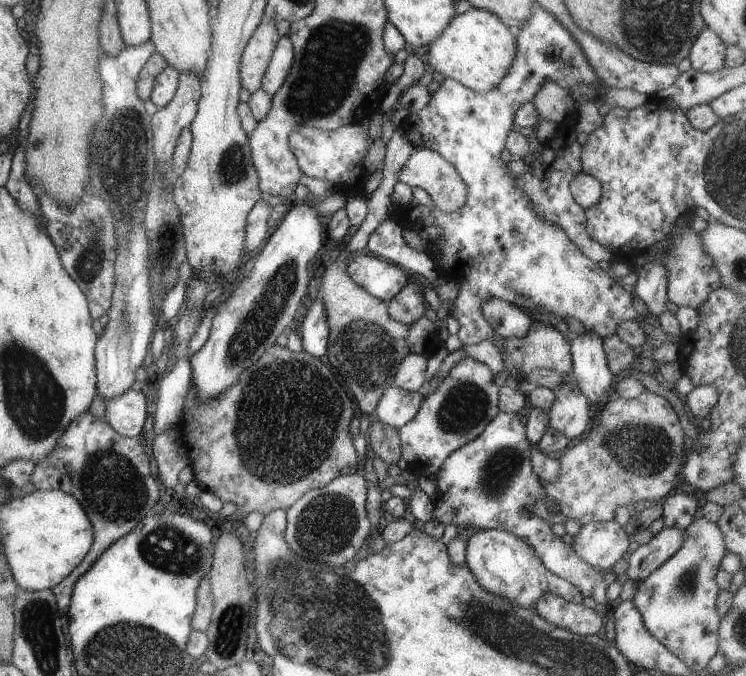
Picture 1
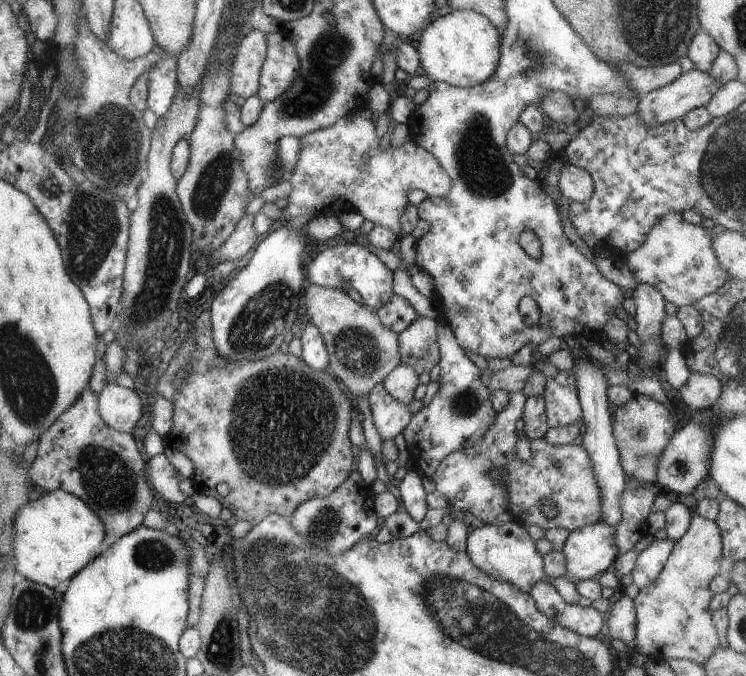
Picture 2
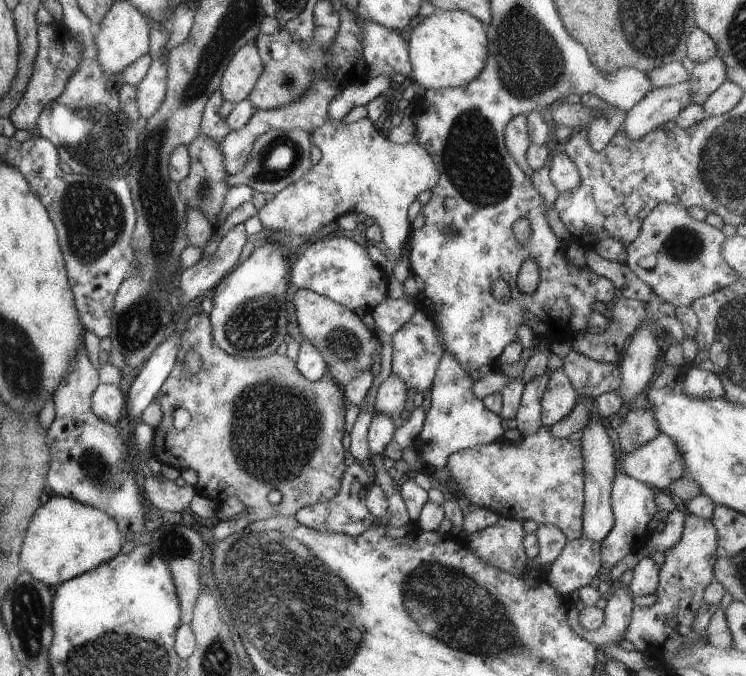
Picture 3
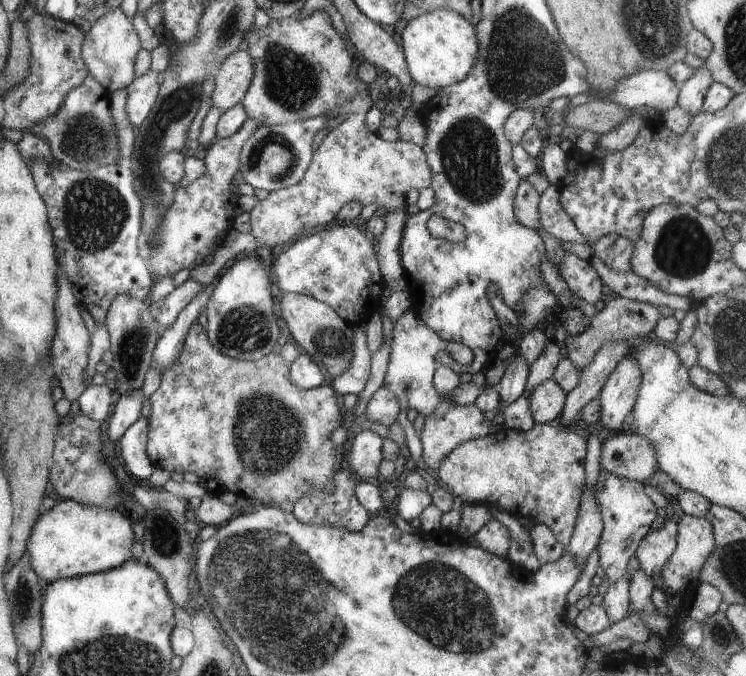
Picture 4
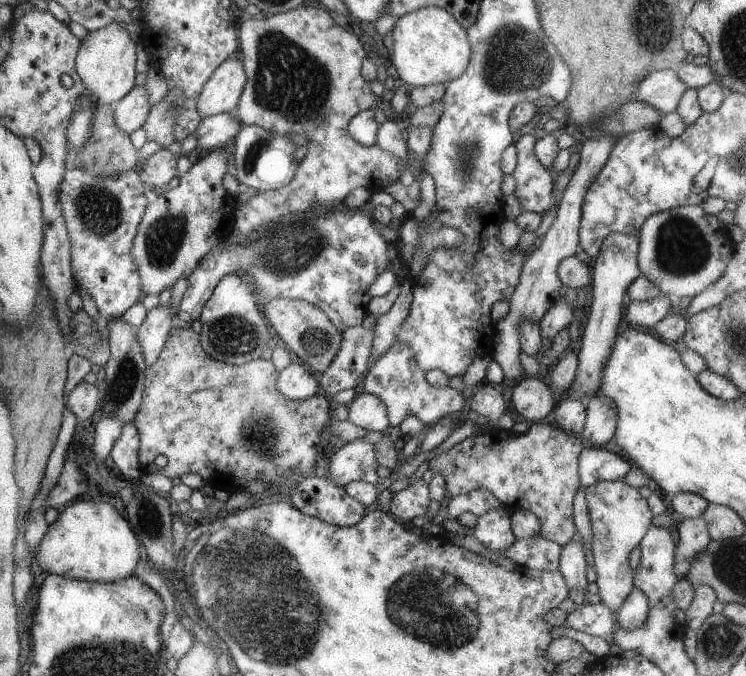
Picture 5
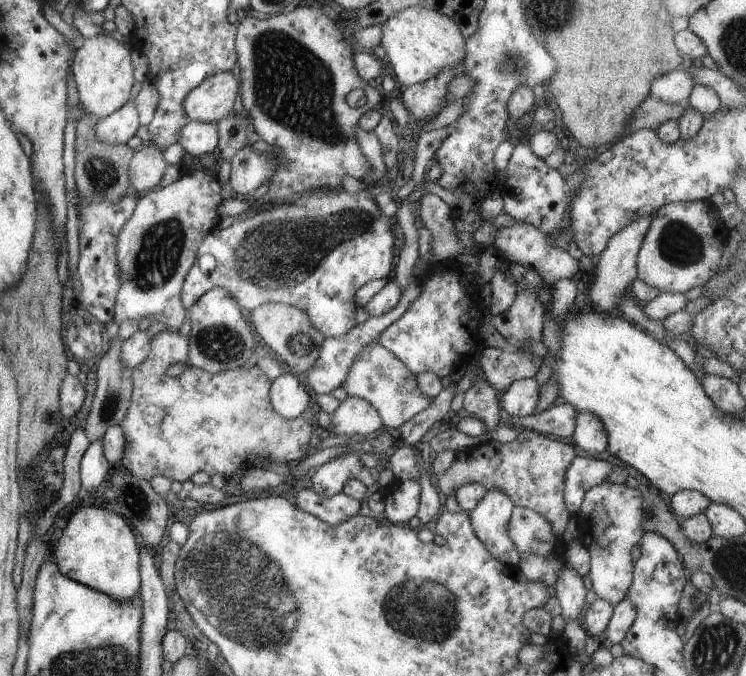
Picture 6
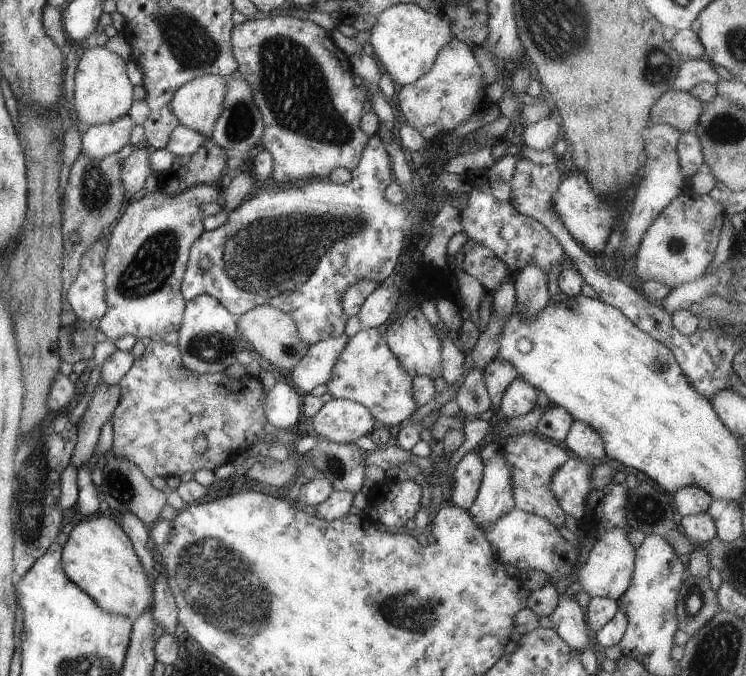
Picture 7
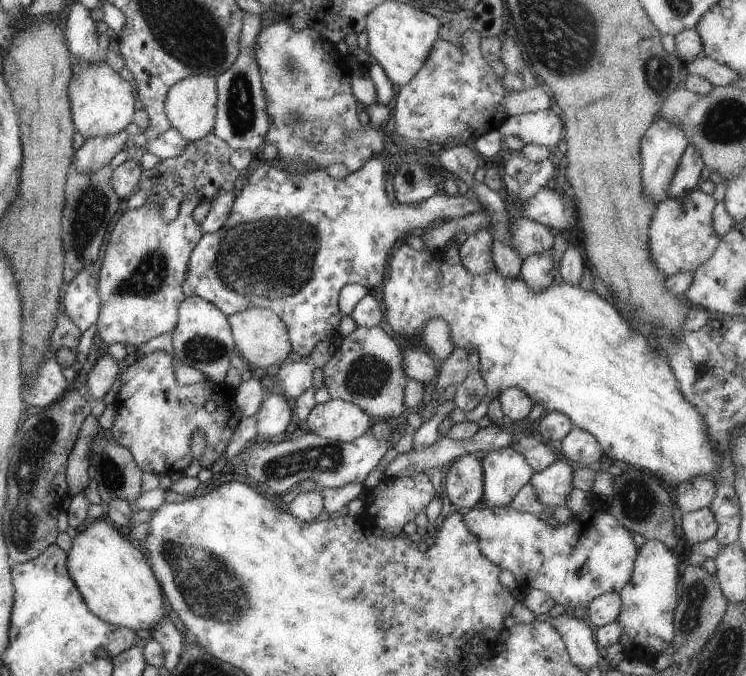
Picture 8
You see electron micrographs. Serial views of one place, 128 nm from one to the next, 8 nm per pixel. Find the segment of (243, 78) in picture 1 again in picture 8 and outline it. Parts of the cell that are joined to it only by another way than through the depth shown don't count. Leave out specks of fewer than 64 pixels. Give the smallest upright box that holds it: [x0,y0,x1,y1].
[164,75,216,143]

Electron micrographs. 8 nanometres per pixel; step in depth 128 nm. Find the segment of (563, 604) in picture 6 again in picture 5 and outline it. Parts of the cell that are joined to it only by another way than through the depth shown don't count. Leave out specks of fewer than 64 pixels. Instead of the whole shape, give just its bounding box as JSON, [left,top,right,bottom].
[558,539,587,592]

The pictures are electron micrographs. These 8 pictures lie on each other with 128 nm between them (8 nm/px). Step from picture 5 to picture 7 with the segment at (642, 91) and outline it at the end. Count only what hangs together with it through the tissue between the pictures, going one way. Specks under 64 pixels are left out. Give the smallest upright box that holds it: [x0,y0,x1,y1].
[671,58,718,92]

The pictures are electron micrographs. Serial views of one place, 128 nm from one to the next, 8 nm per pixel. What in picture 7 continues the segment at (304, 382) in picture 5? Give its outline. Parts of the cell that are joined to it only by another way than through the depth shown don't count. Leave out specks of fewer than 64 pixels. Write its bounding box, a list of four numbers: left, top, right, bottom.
[264,377,302,429]

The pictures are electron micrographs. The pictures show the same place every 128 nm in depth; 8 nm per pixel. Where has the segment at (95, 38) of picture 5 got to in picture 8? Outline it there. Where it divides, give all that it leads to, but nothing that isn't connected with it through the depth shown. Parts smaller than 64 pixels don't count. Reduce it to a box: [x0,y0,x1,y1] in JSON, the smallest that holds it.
[68,61,136,138]

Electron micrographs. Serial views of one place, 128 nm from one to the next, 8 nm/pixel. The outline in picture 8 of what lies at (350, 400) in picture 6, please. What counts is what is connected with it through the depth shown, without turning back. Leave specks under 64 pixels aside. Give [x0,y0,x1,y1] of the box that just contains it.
[303,399,372,443]

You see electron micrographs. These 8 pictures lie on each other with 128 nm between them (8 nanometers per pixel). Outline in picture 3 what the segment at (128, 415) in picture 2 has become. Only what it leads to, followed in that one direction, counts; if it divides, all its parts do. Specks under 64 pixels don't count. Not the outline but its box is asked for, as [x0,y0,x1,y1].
[91,384,126,425]

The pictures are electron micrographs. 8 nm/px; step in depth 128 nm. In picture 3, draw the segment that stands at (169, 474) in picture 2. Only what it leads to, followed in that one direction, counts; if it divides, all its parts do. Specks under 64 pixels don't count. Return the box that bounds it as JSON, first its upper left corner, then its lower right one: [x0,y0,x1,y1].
[143,470,196,512]

